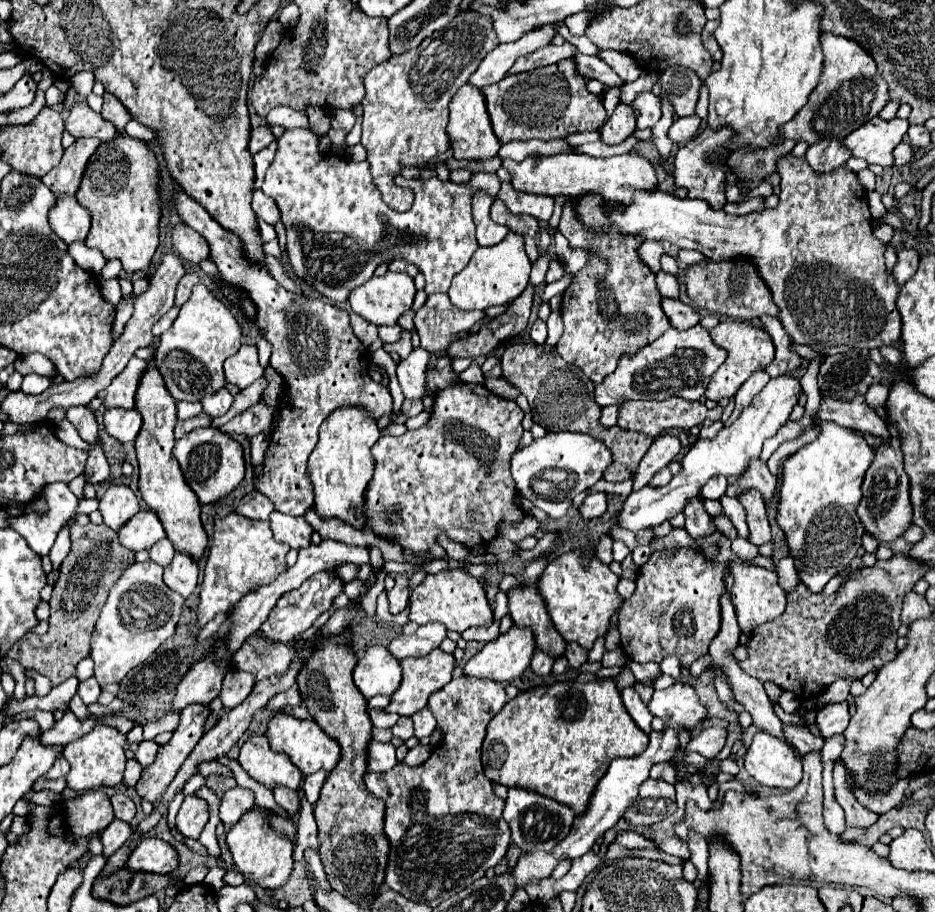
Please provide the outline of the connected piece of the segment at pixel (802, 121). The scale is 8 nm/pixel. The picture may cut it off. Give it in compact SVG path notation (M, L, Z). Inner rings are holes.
M822 33L824 71L818 87L810 93L806 107L794 115L792 121L782 125L784 139L816 143L818 139L844 139L850 131L862 127L862 123L876 117L888 103L888 85L876 69L870 53L854 39L844 39L832 33ZM838 87L838 97L836 97Z

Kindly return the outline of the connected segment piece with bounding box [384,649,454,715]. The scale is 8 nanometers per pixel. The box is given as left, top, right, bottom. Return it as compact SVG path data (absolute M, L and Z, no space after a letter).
M434 649L426 657L408 657L400 665L402 665L402 683L390 695L390 703L388 703L388 707L384 707L384 711L396 713L396 715L414 715L416 711L426 707L428 697L434 691L438 691L446 683L450 683L452 671L454 671L454 657L450 653L444 653L442 649Z

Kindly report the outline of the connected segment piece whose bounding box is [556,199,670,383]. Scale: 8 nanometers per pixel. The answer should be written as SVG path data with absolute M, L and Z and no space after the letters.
M566 199L562 205L558 231L568 239L572 249L592 249L592 257L562 293L560 315L564 333L556 351L566 363L580 367L594 383L602 383L618 365L622 351L638 351L638 347L658 339L670 329L670 321L660 307L662 297L656 289L656 275L638 257L638 249L644 243L642 235L626 235L614 225L602 231L586 227L576 217L572 199Z

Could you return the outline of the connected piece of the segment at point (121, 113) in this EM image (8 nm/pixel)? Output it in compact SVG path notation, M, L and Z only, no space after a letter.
M104 93L102 99L104 99L104 105L102 105L102 117L104 117L106 121L114 123L114 127L122 133L124 127L126 127L126 123L132 119L130 113L124 109L124 105L122 105L114 95Z

